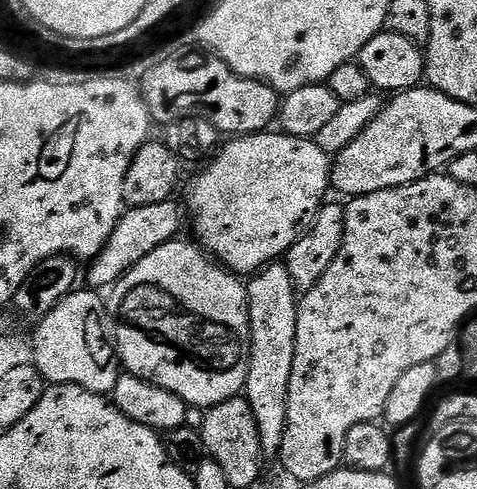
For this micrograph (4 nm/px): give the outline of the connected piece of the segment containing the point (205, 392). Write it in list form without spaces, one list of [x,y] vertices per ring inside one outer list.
[[[175,239],[156,247],[152,255],[144,255],[136,267],[132,267],[123,275],[118,284],[108,293],[108,308],[113,314],[114,337],[118,340],[118,359],[121,368],[127,373],[136,375],[156,387],[164,387],[164,391],[172,391],[172,395],[180,395],[187,406],[208,410],[214,405],[224,403],[228,399],[239,396],[246,388],[248,367],[250,366],[250,300],[246,294],[247,286],[239,274],[231,273],[229,269],[218,264],[209,256],[205,249],[197,244]]]

